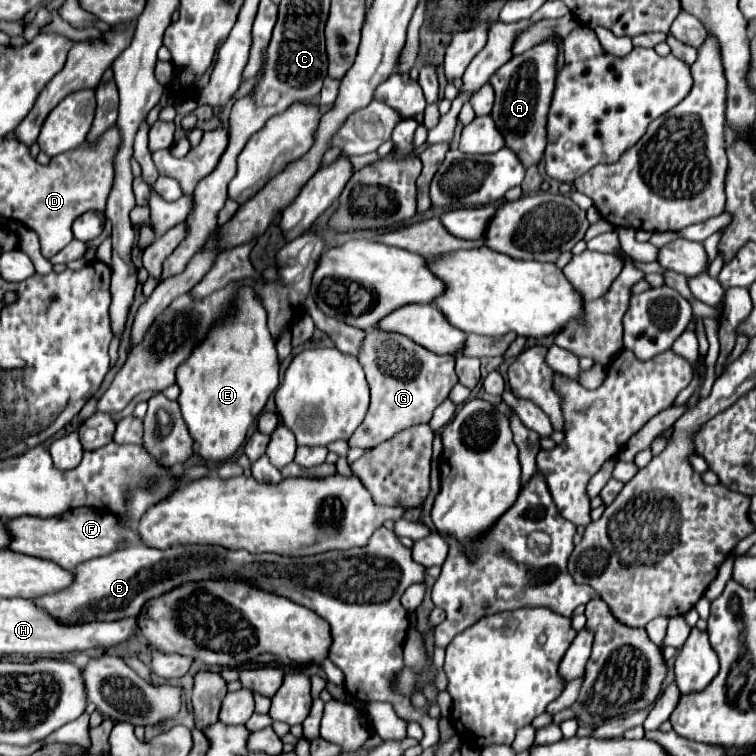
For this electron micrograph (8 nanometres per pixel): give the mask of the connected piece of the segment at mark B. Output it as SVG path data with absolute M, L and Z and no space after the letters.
M381 527L373 533L371 541L365 547L353 547L345 551L325 551L307 557L285 557L277 553L249 553L245 549L225 549L217 545L173 545L167 549L155 547L133 547L133 563L113 563L113 555L105 555L101 559L91 559L89 563L81 563L75 567L75 581L71 587L57 595L43 595L35 599L39 607L45 607L51 615L61 619L63 623L89 623L89 621L117 621L129 615L141 613L143 605L151 599L157 599L171 589L193 583L193 581L243 581L247 585L259 587L267 593L275 593L291 599L303 607L309 607L317 615L329 621L333 633L333 647L329 651L329 659L345 673L345 689L361 703L371 701L387 701L395 707L397 715L407 721L419 721L425 737L421 747L427 749L439 741L437 719L427 717L425 709L415 709L411 701L401 699L391 689L391 681L395 673L403 667L403 643L409 629L409 615L401 605L401 595L413 583L421 583L425 577L425 567L411 559L411 551L399 543L393 531Z

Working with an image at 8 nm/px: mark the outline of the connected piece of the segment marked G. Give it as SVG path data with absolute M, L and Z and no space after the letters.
M377 325L367 331L357 359L369 383L371 405L363 423L351 435L349 447L371 449L409 427L429 423L433 411L447 399L457 383L453 355L437 355L419 343L413 343L409 337L381 331Z

